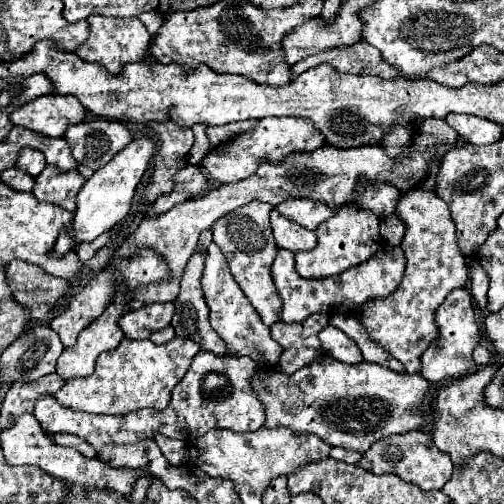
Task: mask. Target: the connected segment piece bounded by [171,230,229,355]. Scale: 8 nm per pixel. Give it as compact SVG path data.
M211 230L203 231L201 237L199 237L199 249L189 259L189 263L185 267L185 273L183 273L183 279L181 279L181 293L175 299L175 315L173 315L171 327L175 329L177 337L191 339L191 341L199 343L201 351L211 351L215 355L229 355L229 351L225 347L225 341L209 325L209 307L207 307L207 303L203 299L203 291L201 291L201 285L199 285L199 279L201 279L201 273L203 273L203 263L205 263L205 251L207 251L207 247L209 247L209 243L211 242Z

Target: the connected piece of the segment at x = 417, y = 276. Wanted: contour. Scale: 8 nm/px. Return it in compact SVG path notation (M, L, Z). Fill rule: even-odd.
M423 187L407 191L395 207L395 215L405 223L405 237L401 249L407 259L405 277L395 293L383 299L371 299L357 309L357 321L365 327L367 335L399 359L407 373L419 373L421 355L437 337L435 309L443 303L447 293L457 287L465 287L469 279L469 267L465 257L457 249L455 225L449 215L449 207Z

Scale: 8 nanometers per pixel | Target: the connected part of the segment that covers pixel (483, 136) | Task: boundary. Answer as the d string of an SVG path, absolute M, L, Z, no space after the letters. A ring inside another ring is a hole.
M449 115L445 119L467 143L473 145L491 145L501 139L501 127L493 121L485 121L475 115Z

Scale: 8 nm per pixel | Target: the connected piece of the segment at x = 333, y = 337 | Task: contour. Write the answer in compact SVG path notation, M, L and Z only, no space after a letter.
M327 325L321 331L319 341L321 341L321 349L325 353L329 353L331 357L337 357L339 361L345 361L345 363L363 361L363 355L361 355L361 351L357 351L357 345L353 343L353 339L349 339L341 329L337 329L333 325Z

